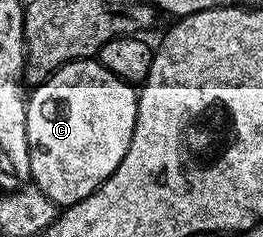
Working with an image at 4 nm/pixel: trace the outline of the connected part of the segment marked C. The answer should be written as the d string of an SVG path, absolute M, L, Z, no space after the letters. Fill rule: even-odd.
M96 59L69 61L47 77L40 85L33 86L26 102L28 147L30 148L30 181L56 206L65 207L80 203L92 195L120 167L120 159L132 143L136 127L139 90L133 84L121 81Z

